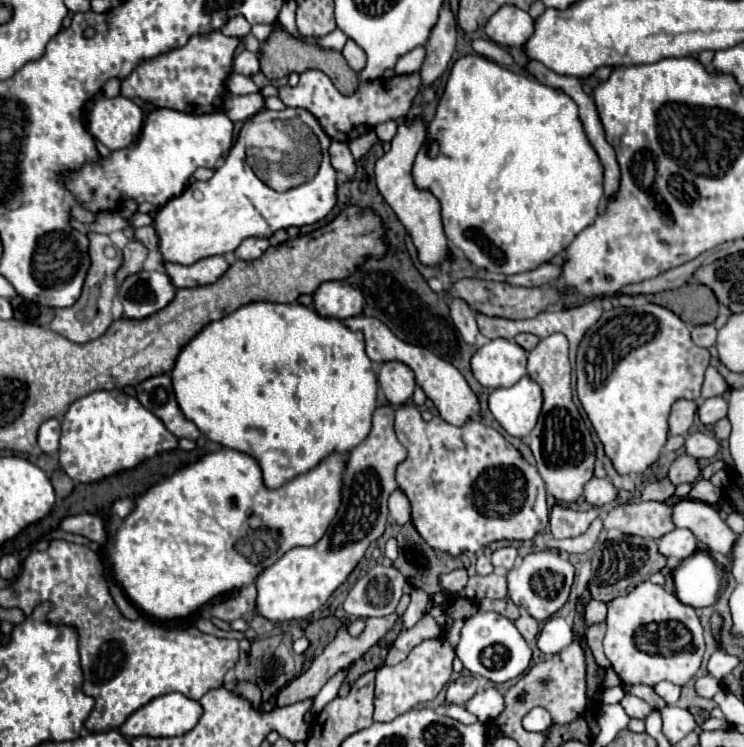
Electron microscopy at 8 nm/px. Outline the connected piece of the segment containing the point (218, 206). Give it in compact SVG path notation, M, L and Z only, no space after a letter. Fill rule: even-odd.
M286 107L284 111L264 109L256 113L254 119L250 121L292 119L292 117L302 119L306 125L314 125L312 129L314 129L314 135L320 139L322 150L322 161L320 161L318 173L306 185L298 185L298 189L288 189L286 193L274 193L274 189L258 181L250 165L246 165L246 149L242 145L242 137L238 137L238 141L228 151L224 165L216 169L212 179L190 183L182 195L170 199L164 207L158 209L154 217L154 227L160 235L160 251L164 255L164 261L192 265L204 257L226 255L236 251L236 247L248 237L270 237L278 229L312 225L324 219L332 211L338 199L336 169L332 167L330 155L328 155L328 147L332 139L320 127L318 119L306 109Z

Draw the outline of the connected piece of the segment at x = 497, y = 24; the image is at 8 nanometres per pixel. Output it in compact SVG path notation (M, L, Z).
M502 5L486 21L484 31L498 45L522 47L534 33L534 19L514 5Z

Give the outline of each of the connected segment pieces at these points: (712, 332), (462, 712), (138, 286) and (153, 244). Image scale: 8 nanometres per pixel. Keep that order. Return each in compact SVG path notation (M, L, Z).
M698 325L692 327L692 339L698 347L712 347L716 343L716 327L714 325Z
M444 703L444 707L446 707L446 715L448 715L448 717L458 719L458 721L464 723L464 725L470 725L470 723L476 723L476 721L478 721L478 717L474 717L472 713L468 713L462 705L450 705L450 703Z
M138 271L118 287L118 299L124 307L124 317L144 319L164 309L174 297L174 285L166 273Z
M140 227L140 229L136 229L134 239L142 241L150 251L156 251L158 249L158 235L156 235L154 227Z

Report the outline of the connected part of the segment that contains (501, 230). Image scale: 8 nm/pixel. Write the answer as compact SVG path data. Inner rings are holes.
M466 55L460 57L448 77L444 95L440 99L438 111L434 121L428 127L428 137L436 139L440 143L440 151L434 159L430 159L426 155L426 151L420 151L414 163L414 181L420 189L430 189L432 195L440 201L442 205L442 225L444 225L444 233L448 237L448 241L460 249L464 253L464 257L474 263L480 269L486 269L490 273L500 273L500 275L516 275L516 273L524 273L524 271L532 271L544 263L548 263L552 257L556 257L558 253L562 253L572 241L574 237L590 227L598 213L600 213L600 203L604 197L604 169L602 163L594 151L594 147L590 145L584 129L582 129L582 121L578 117L578 105L574 105L574 101L570 97L566 97L562 91L552 89L548 85L542 85L538 81L532 81L524 75L512 73L484 57L478 55Z

